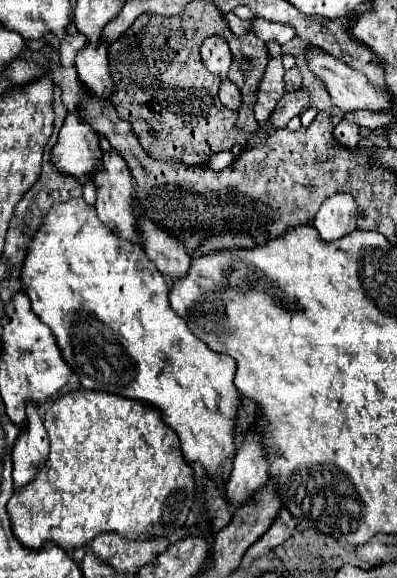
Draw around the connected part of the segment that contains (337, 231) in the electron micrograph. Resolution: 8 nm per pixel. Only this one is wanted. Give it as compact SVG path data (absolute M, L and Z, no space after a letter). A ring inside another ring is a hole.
M340 192L324 200L314 218L314 226L324 240L340 240L356 230L358 204L354 196Z

